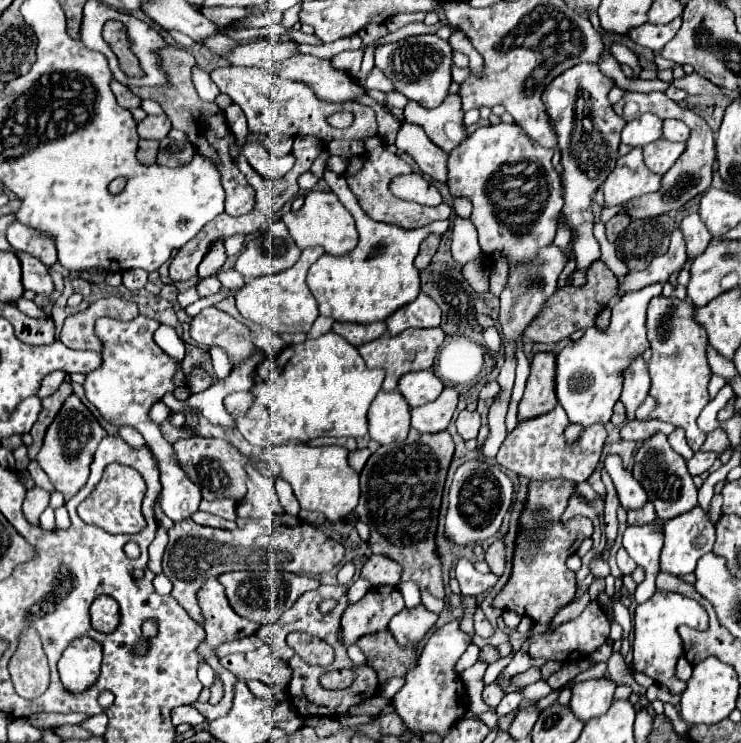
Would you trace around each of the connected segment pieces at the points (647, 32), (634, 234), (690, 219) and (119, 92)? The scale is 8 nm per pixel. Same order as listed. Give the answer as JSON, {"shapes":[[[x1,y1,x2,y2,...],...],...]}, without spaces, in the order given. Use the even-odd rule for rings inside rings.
{"shapes":[[[675,18,669,24,663,26,653,26,653,24,643,24,641,28,633,28,629,32,629,38,635,38,637,44,641,46,651,46,651,50,661,50,681,28,681,18]],[[669,214,649,220,633,220,615,242,617,256,629,270,645,270,655,256,667,252,673,228,675,220]],[[689,214,681,220,679,224,683,236,685,236,685,242,687,242,687,254,689,258,697,258,705,252,705,248,709,246,711,242,711,236,705,228,705,224,699,220,699,214]],[[117,80,111,82,111,90,113,90,113,94,115,94,115,98,117,98,117,104,119,104,121,108,133,110,133,108,139,108,139,106,141,106,141,98,135,96,127,86,119,84]]]}

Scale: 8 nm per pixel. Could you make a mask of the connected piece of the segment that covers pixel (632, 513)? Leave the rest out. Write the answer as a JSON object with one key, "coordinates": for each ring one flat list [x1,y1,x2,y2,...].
{"coordinates":[[647,502,639,510,629,510,627,512,627,522,629,524,647,524,647,522,651,522,655,518,657,518,657,514,655,514,655,508,653,508,653,502]]}

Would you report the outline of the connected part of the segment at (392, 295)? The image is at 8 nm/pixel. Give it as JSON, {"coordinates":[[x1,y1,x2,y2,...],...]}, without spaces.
{"coordinates":[[325,168,325,182,329,184,329,188,339,196,339,200,345,204,345,208,353,214,355,222,359,222,359,244,355,250,351,250,345,256,331,256,331,254,323,254,311,268,307,274,307,286,311,290,311,294,315,296,317,304,319,304,319,312,321,316,329,316,337,322,357,322,357,324,373,324,377,320,385,320,387,316,391,316,395,310,399,310,401,306,413,302,419,296,419,270,413,266,413,260,419,252,419,244,430,234,444,234,450,225,449,219,435,221,427,226,415,228,415,230,407,230,395,224,385,224,385,222,375,222,371,220,357,204,353,192,347,188,347,180,335,172,329,172]]}

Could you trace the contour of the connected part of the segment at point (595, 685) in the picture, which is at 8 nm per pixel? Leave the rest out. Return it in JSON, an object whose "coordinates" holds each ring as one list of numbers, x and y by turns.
{"coordinates":[[597,678,597,680,585,680,573,686,573,696,571,696,571,712,583,720,589,722,591,718,603,716,611,702,613,702,613,692,615,692,615,682,609,678]]}

